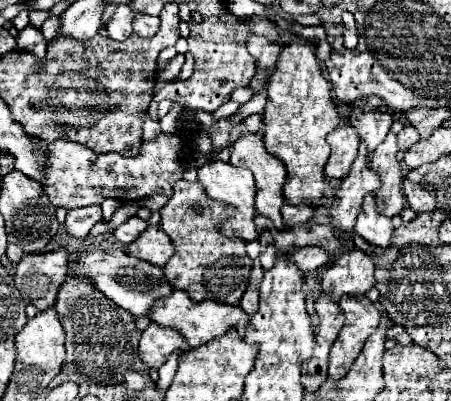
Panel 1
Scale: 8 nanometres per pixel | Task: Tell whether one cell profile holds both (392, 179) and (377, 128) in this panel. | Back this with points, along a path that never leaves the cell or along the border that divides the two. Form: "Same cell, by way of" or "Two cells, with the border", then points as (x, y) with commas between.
Two cells, with the border (371, 154), (376, 150), (376, 147), (378, 147), (378, 145), (381, 145), (384, 142), (384, 139), (387, 137), (387, 134), (390, 131)

